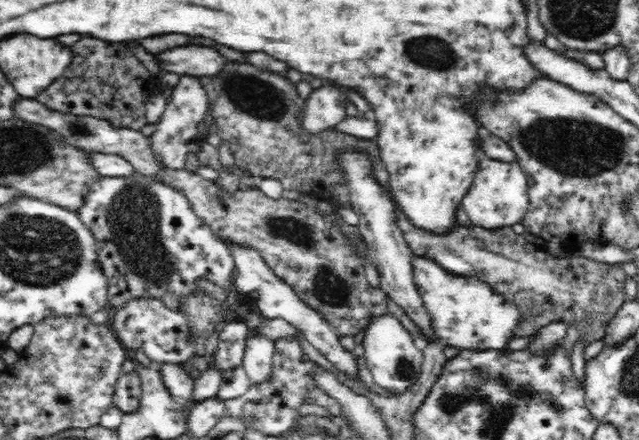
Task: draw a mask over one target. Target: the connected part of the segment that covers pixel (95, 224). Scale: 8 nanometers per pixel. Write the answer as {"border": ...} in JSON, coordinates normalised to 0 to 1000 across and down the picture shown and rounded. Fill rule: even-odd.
{"border":[[[222,398],[191,407],[161,402],[121,484],[158,555],[156,600],[171,634],[169,691],[180,702],[196,695],[202,680],[221,675],[249,677],[255,691],[279,700],[277,673],[310,657],[304,645],[310,630],[322,630],[355,661],[365,648],[358,630],[368,602],[358,573],[274,427]]]}

